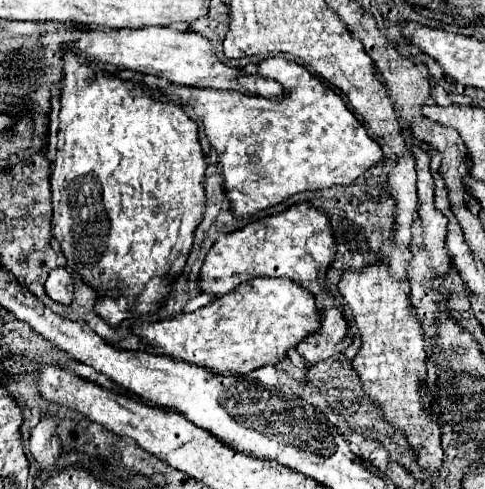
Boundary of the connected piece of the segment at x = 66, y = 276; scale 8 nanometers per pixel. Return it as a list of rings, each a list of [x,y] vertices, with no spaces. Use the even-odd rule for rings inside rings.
[[[57,267],[55,271],[51,271],[51,275],[45,283],[45,291],[47,291],[51,301],[61,303],[61,305],[71,305],[71,301],[73,301],[73,277],[71,277],[71,273],[63,267]]]

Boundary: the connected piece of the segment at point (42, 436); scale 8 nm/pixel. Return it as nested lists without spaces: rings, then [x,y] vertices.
[[[43,415],[41,421],[31,429],[29,451],[39,461],[41,469],[45,469],[45,471],[51,471],[55,467],[55,461],[61,453],[57,425],[59,425],[59,421],[55,417]]]

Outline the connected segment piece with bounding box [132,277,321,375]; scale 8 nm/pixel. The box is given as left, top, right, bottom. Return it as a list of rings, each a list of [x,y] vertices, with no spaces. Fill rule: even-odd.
[[[259,277],[235,287],[235,291],[219,297],[217,301],[209,303],[203,309],[193,313],[185,313],[179,317],[170,317],[150,324],[143,324],[141,328],[132,328],[135,335],[153,347],[165,349],[167,355],[173,359],[181,359],[187,363],[211,367],[223,375],[247,375],[263,365],[277,365],[287,357],[287,351],[297,347],[305,337],[315,335],[321,329],[321,313],[315,305],[315,297],[305,287],[297,285],[291,279],[269,279]]]

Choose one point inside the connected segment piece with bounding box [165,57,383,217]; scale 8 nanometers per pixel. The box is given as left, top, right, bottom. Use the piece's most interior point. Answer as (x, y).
(269, 150)

